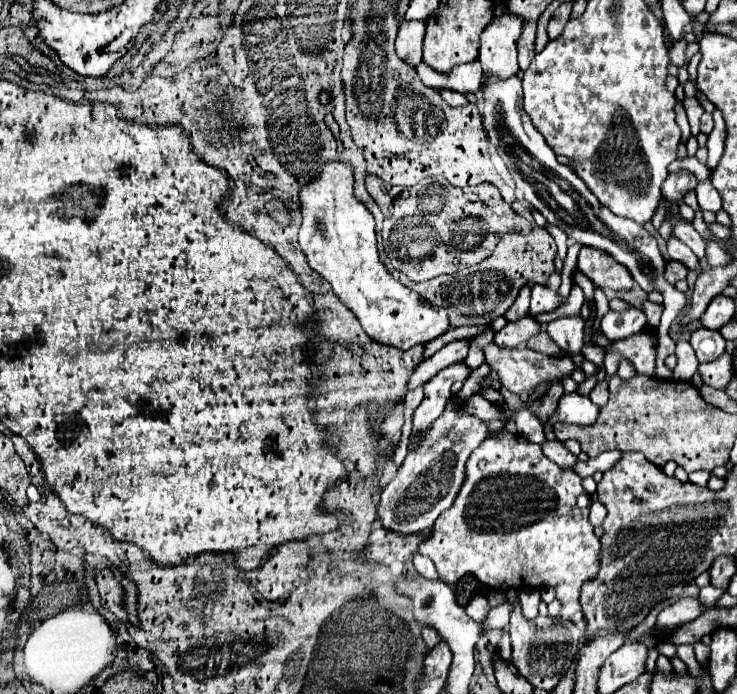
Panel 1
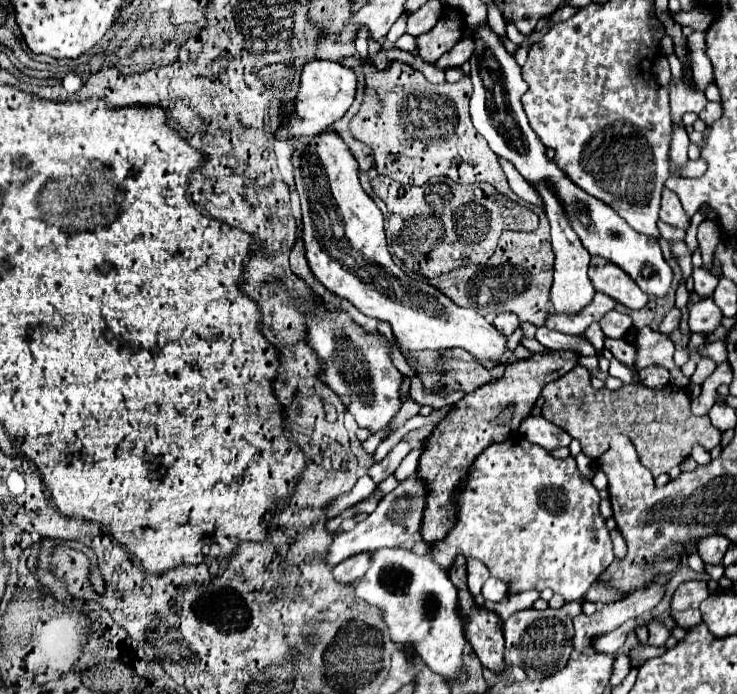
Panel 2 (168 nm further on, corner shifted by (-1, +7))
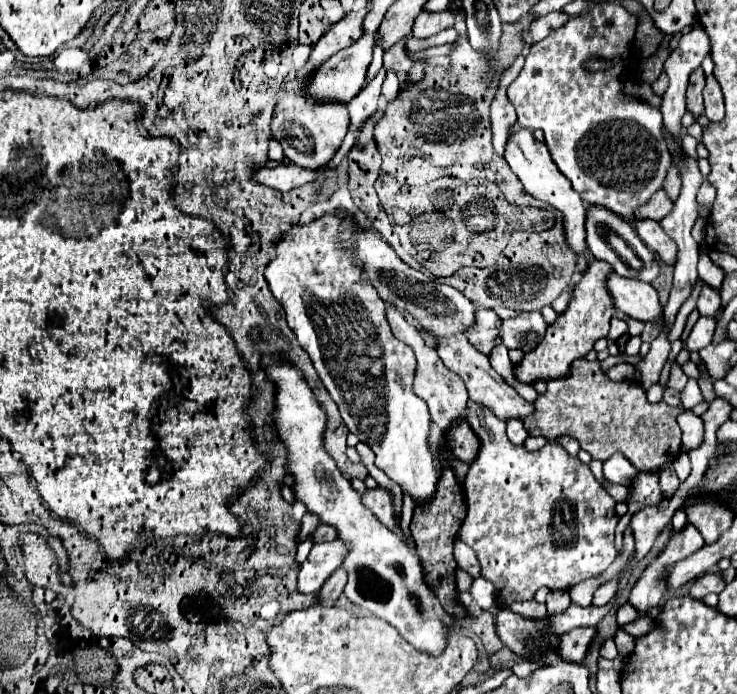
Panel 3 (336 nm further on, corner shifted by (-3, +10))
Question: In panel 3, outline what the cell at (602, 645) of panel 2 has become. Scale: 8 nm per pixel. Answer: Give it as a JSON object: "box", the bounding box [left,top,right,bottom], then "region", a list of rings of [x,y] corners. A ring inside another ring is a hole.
{"box":[560,628,596,662],"region":[[[574,628],[560,636],[560,656],[570,662],[582,662],[596,636],[596,628]]]}

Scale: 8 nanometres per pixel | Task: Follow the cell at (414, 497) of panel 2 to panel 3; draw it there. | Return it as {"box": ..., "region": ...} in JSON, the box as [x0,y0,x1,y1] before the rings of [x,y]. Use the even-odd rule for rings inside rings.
{"box":[298,538,348,594],"region":[[[340,538],[314,544],[306,562],[300,568],[298,590],[302,594],[316,594],[322,588],[322,584],[328,580],[328,576],[336,568],[340,568],[346,556],[348,556],[348,544],[340,542]]]}

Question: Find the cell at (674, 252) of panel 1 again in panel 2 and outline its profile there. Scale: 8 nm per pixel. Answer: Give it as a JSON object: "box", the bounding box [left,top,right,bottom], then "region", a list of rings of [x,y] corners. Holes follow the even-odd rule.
{"box":[692,267,718,299],"region":[[[702,267],[702,269],[694,269],[692,279],[694,279],[694,291],[696,291],[696,295],[698,295],[700,299],[712,297],[712,293],[714,293],[714,289],[716,289],[716,285],[718,285],[718,277],[710,275],[708,269]]]}

